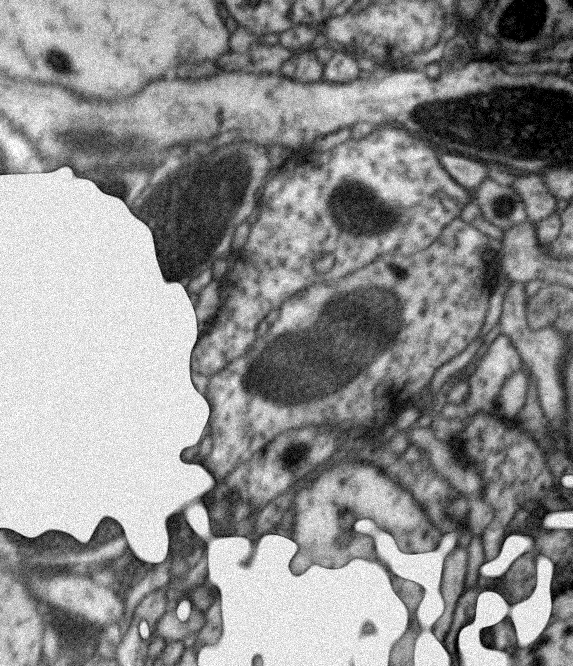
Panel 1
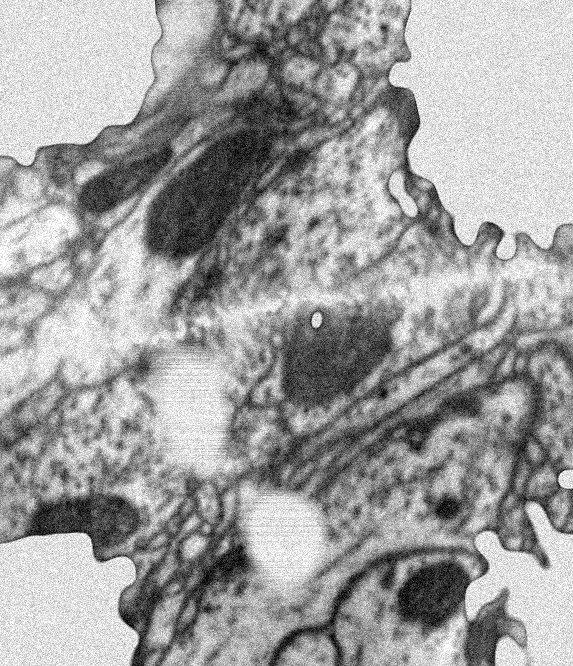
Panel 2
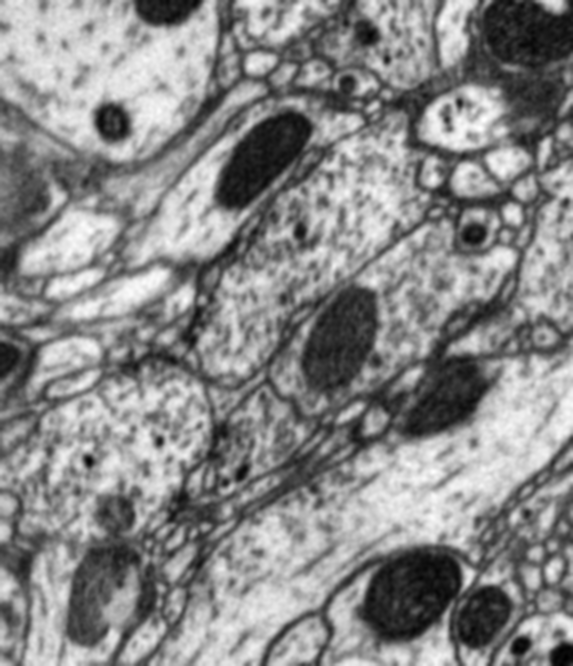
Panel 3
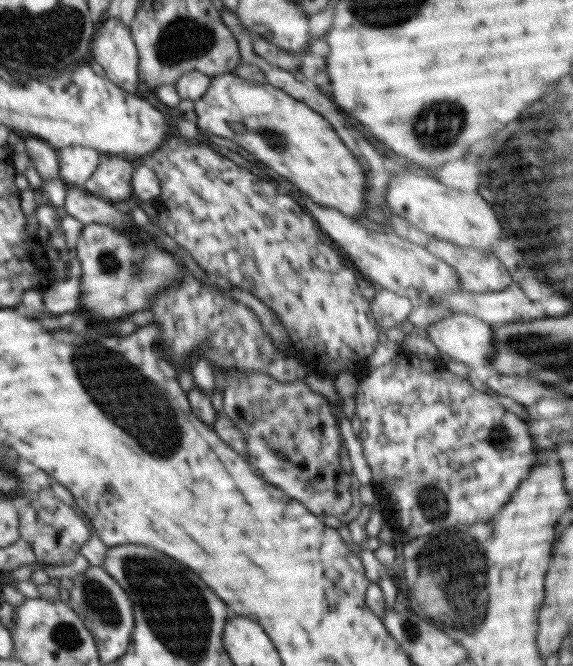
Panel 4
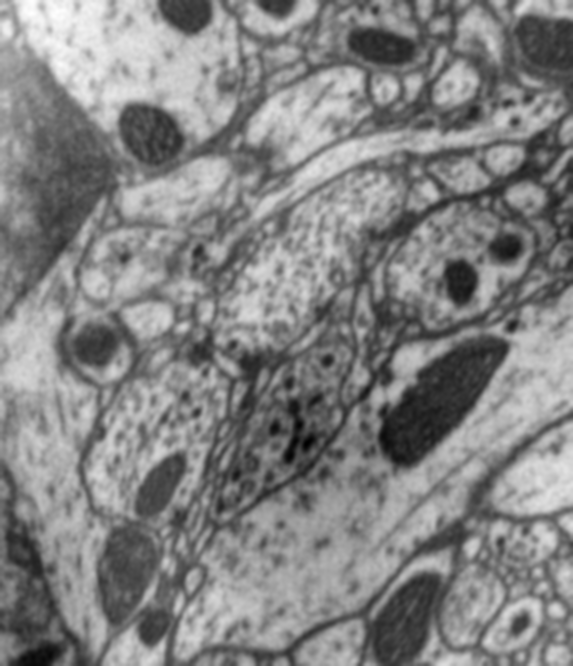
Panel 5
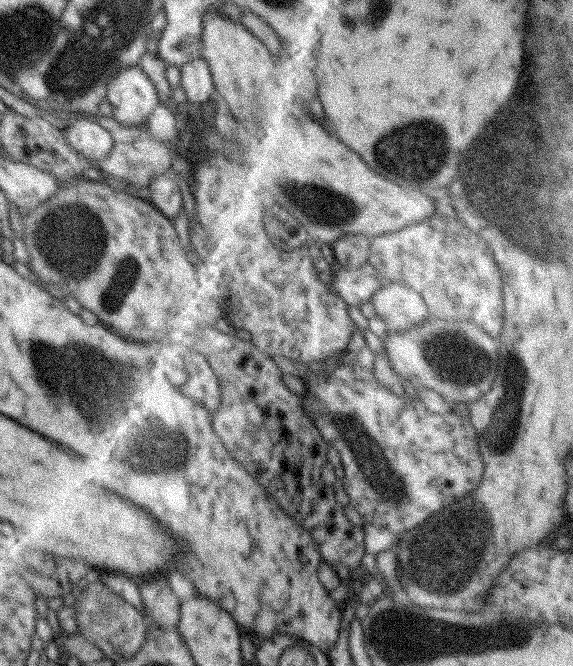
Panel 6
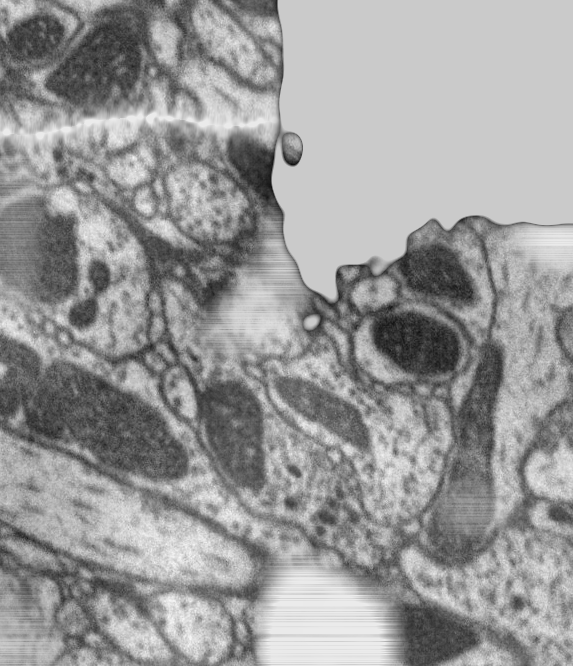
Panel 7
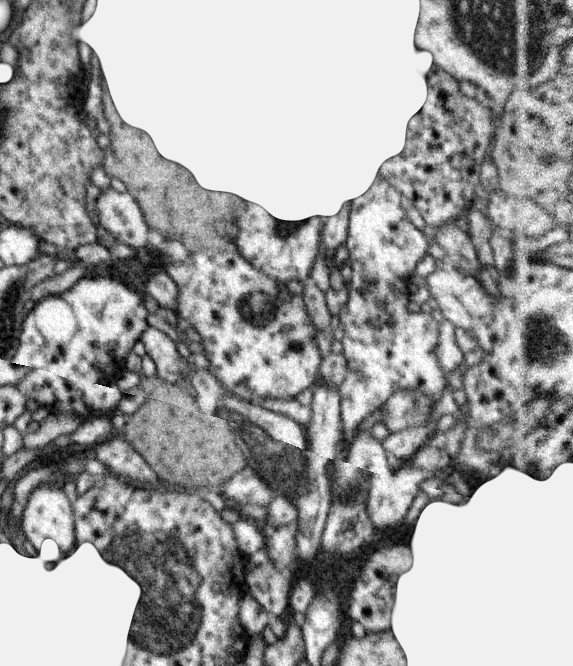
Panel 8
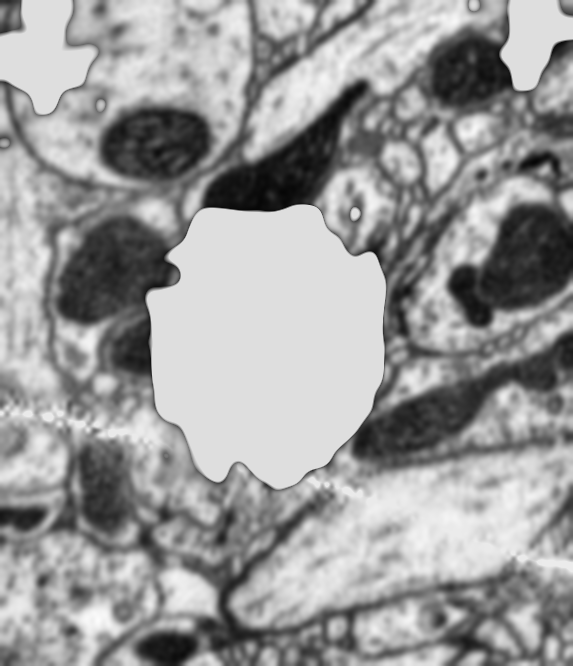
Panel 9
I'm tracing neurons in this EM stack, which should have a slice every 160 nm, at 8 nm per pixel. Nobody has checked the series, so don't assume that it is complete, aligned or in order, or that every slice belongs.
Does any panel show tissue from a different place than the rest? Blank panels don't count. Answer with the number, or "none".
8

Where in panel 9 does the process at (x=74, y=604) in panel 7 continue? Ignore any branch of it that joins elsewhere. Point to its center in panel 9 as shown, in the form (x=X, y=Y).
(x=495, y=634)

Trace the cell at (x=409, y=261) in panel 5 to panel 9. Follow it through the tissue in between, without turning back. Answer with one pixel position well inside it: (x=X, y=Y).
(x=503, y=261)

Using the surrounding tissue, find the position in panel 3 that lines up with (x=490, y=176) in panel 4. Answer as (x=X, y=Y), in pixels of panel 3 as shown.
(x=76, y=192)

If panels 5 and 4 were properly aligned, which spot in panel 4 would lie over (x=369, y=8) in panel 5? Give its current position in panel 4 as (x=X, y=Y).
(x=193, y=9)

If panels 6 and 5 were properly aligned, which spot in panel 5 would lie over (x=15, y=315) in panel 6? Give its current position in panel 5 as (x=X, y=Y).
(x=560, y=324)

